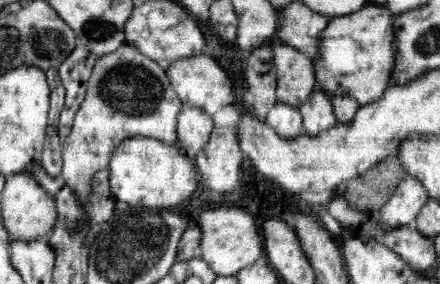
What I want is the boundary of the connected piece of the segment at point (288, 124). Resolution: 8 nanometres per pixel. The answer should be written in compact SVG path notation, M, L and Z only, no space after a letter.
M276 102L276 105L268 111L268 115L264 121L270 124L277 134L288 140L301 136L303 127L301 127L302 114L299 108L284 104L284 102Z

